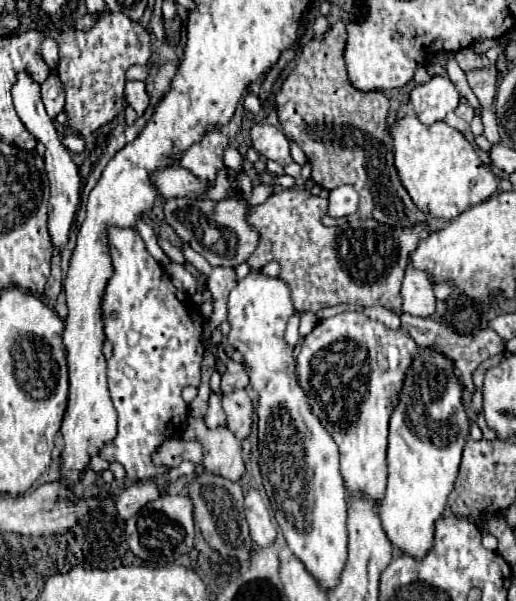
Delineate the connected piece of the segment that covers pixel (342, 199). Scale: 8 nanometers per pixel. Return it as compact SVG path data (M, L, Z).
M341 185L333 191L329 191L329 215L333 219L347 217L357 211L357 191L351 185Z

